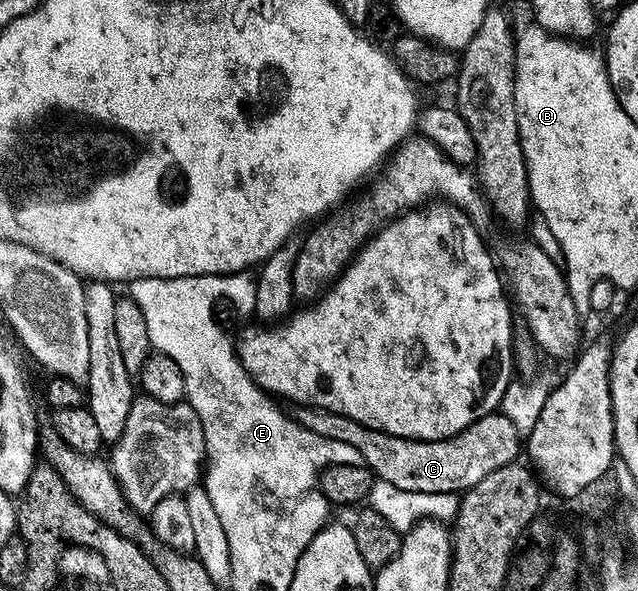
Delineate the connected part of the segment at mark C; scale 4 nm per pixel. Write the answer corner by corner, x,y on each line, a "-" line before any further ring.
299,407
296,412
293,415
295,422
331,441
353,445
353,449
361,453
363,463
371,466
379,474
378,478
382,482
393,485
405,493
411,493
414,497
455,494
458,496
460,493
472,491
477,485
481,485
481,481
485,481
485,477
489,477
489,473
497,473
497,469
508,467
520,458
521,438
509,417
502,413
486,415
470,429
462,431
452,439
440,443
418,443
412,439
402,439
374,431
332,411

